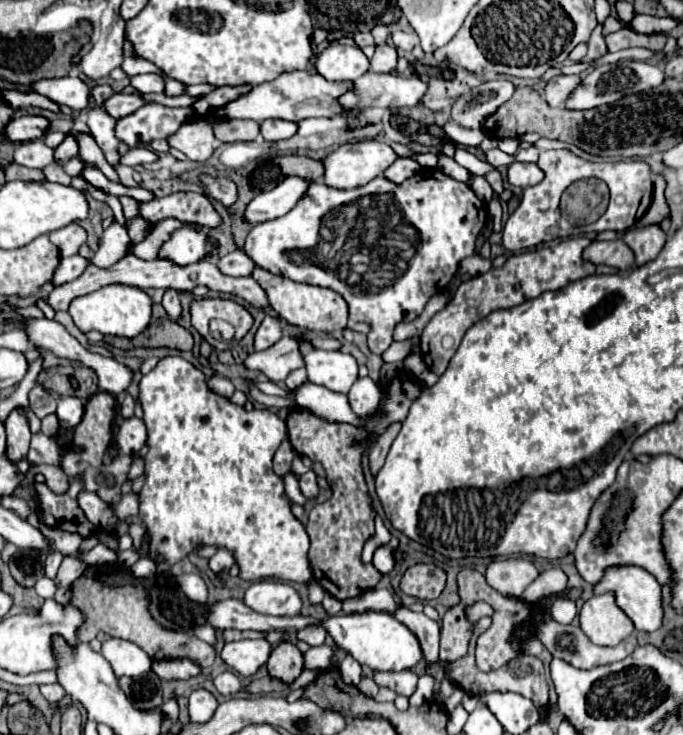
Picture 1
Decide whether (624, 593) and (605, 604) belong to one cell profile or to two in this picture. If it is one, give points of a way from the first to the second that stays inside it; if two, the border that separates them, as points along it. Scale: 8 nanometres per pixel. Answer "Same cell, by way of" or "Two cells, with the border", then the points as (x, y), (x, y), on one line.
Two cells, with the border (591, 594), (613, 593), (617, 606), (620, 606), (621, 610), (633, 621), (636, 631)

